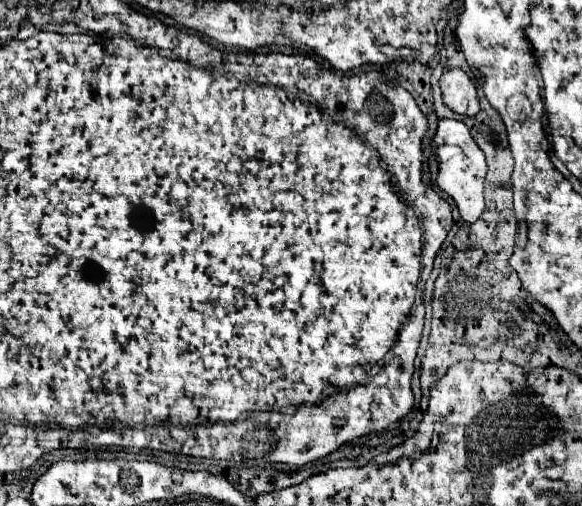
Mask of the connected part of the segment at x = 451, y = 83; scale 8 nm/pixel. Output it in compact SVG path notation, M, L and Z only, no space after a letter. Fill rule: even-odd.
M460 68L446 70L440 78L440 90L442 90L444 104L450 110L462 116L476 116L478 112L476 88L464 70Z

